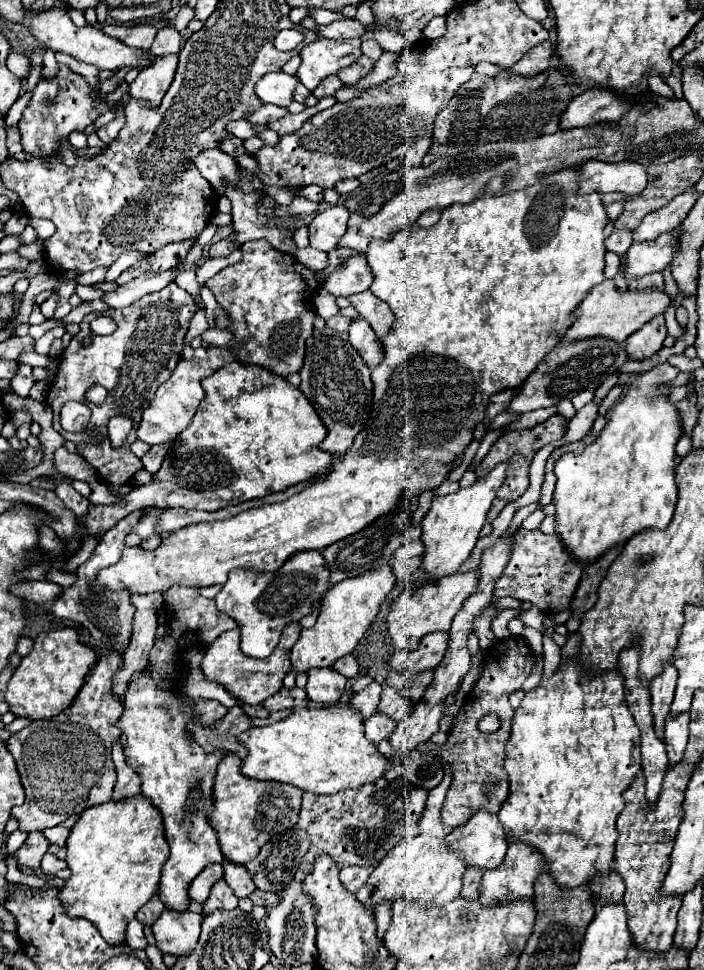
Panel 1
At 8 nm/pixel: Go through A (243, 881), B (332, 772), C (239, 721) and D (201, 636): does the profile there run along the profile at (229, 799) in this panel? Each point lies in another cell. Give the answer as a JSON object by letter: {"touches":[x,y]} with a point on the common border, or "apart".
{"A":{"touches":[234,862]},"B":{"touches":[267,779]},"C":{"touches":[234,754]},"D":{"touches":[212,809]}}

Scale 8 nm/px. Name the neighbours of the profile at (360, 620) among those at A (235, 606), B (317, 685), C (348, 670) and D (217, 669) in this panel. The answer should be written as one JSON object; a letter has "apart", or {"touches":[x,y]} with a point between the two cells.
{"A":{"touches":[325,592]},"B":{"touches":[319,666]},"C":{"touches":[341,657]},"D":{"touches":[291,648]}}

